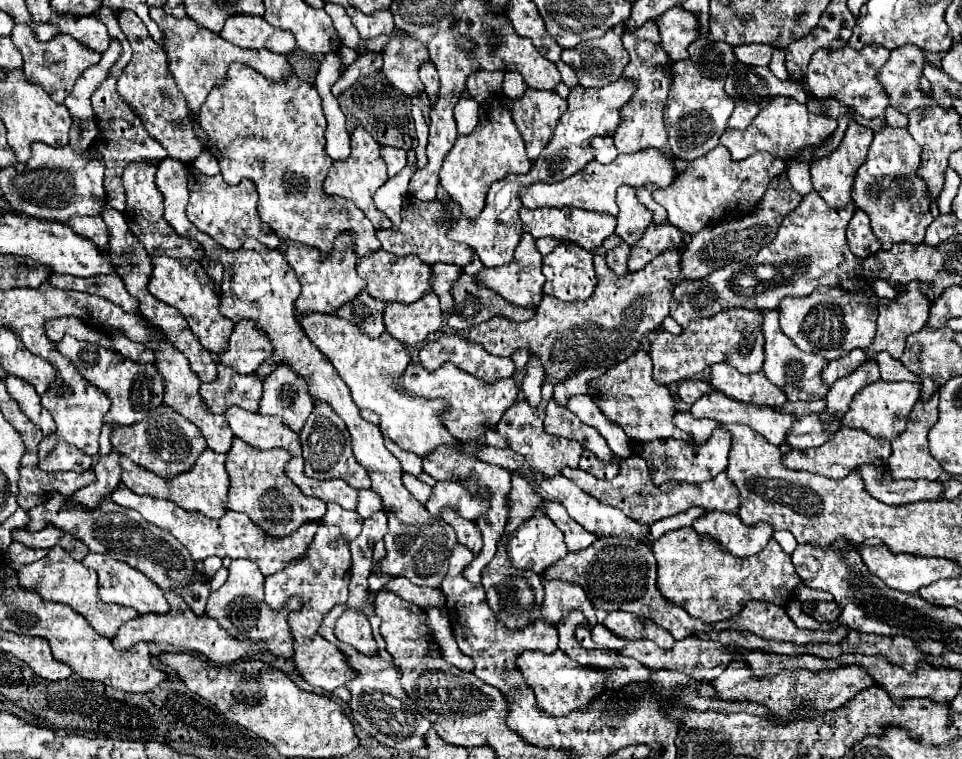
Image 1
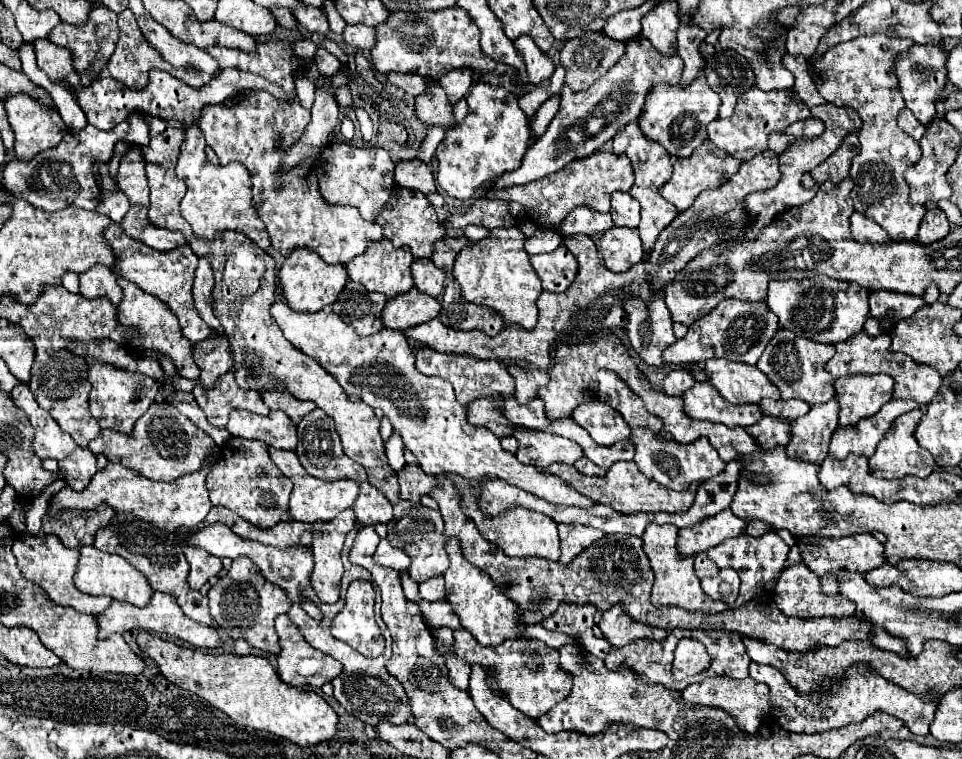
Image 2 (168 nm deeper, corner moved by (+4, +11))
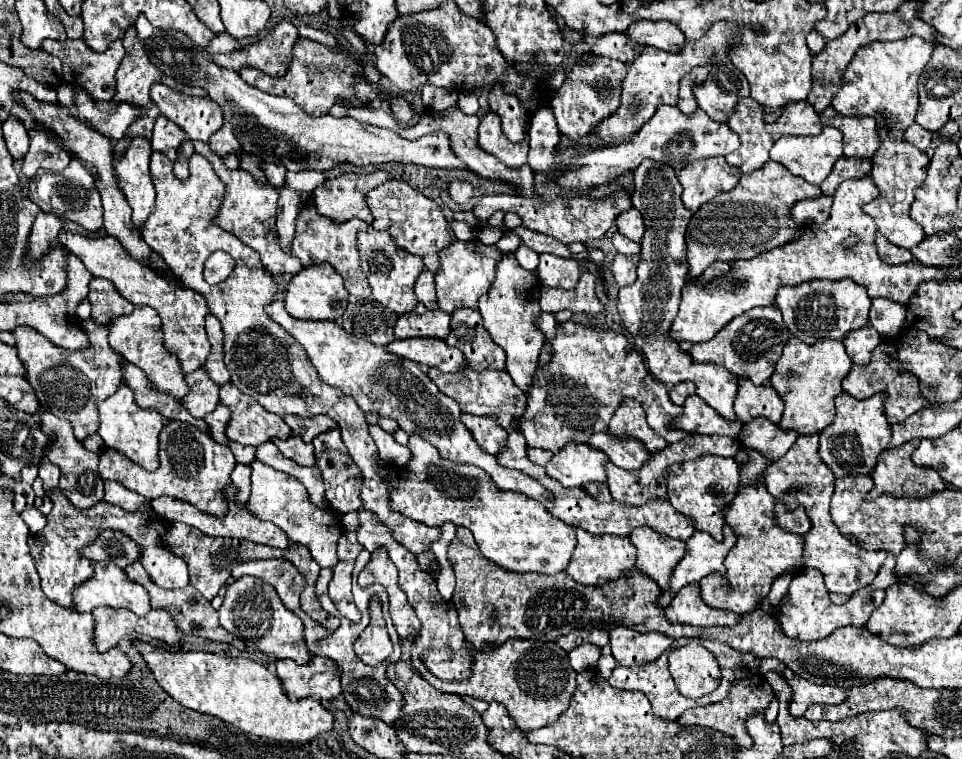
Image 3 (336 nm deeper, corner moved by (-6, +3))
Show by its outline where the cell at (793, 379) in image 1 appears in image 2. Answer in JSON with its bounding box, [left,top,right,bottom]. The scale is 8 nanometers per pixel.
[757,331,835,405]

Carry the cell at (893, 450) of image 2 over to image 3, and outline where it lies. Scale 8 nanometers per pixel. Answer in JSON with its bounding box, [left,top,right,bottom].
[867,441,945,499]

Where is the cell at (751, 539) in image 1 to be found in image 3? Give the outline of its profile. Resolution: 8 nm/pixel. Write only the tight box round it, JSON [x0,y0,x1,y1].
[659,527,735,609]

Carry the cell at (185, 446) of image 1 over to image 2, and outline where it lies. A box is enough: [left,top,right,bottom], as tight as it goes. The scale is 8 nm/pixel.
[89,401,215,481]

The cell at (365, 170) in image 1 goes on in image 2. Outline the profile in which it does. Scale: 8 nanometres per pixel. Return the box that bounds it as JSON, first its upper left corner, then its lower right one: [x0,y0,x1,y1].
[317,143,393,221]

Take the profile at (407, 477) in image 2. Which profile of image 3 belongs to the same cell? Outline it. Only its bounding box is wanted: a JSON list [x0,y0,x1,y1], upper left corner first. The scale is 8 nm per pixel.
[385,435,577,575]

